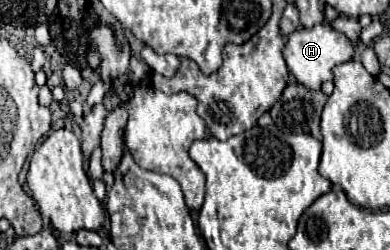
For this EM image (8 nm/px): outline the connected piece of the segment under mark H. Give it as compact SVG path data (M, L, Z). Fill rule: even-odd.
M321 24L315 28L299 28L287 38L287 46L283 50L287 68L293 72L297 82L301 82L309 90L319 90L325 80L333 78L333 66L347 62L353 58L353 44L349 38L337 30L333 30L329 24Z

